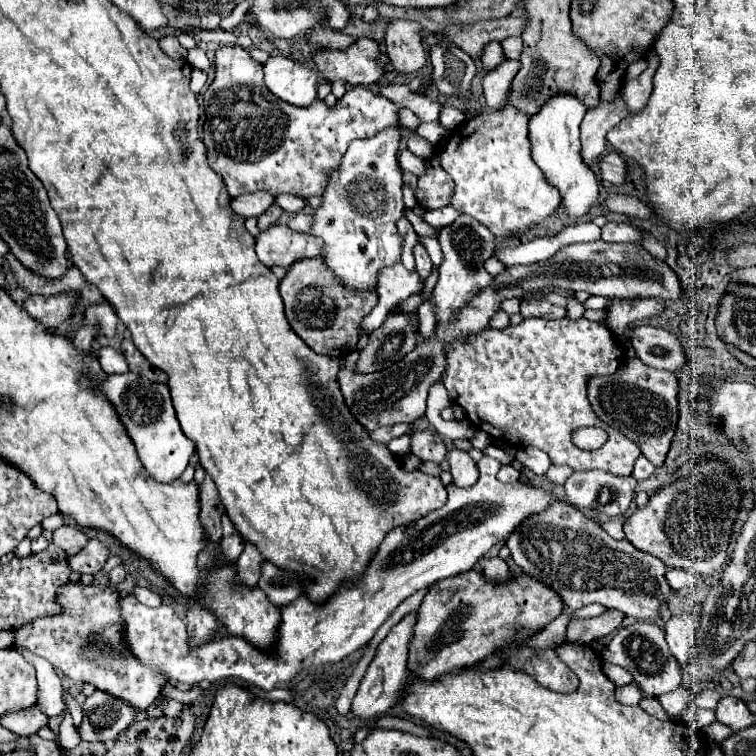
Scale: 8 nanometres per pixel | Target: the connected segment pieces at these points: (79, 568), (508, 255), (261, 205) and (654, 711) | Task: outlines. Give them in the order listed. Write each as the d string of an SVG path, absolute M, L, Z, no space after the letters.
M90 540L82 548L82 552L68 558L68 566L72 568L72 572L78 572L78 574L96 574L98 570L102 570L108 556L110 552L98 540Z
M558 234L554 236L540 236L532 238L528 242L522 242L520 246L514 248L502 248L496 250L494 258L502 262L504 266L514 266L514 264L534 264L552 258L560 248L566 246L566 238Z
M256 192L256 194L250 194L250 196L238 196L230 202L232 210L244 218L258 218L260 214L264 214L274 202L274 196L266 196L264 192Z
M644 698L640 702L640 708L644 708L648 714L660 718L660 720L672 720L672 716L668 716L668 712L660 706L660 702L656 698Z

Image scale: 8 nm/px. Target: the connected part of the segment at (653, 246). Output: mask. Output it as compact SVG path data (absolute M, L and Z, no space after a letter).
M646 232L646 236L644 236L644 248L646 248L652 256L656 256L656 258L660 258L660 260L666 260L666 248L664 248L650 232Z

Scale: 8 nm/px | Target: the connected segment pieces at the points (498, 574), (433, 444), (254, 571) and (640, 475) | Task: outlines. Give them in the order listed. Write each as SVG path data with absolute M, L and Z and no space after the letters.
M482 556L480 560L478 560L478 566L484 570L484 574L486 574L486 578L490 580L490 582L502 582L502 580L506 580L508 576L510 576L510 570L508 570L508 564L500 558L500 556L494 556L494 558L486 558L486 556Z
M414 432L410 452L418 456L422 462L436 462L440 464L446 458L446 446L440 434L432 432Z
M246 542L246 548L244 552L240 554L238 558L238 574L240 574L240 582L246 584L246 586L256 586L258 580L260 580L260 574L262 574L262 564L264 564L264 556L260 554L260 550L252 544L252 542Z
M640 456L638 460L636 460L636 464L634 464L634 470L632 470L632 476L640 482L640 480L646 480L650 474L654 472L654 466L644 458L644 456Z

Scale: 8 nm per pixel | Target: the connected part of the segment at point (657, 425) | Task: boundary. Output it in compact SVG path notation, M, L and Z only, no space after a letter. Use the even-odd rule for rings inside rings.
M638 358L624 360L614 376L596 376L588 384L588 398L596 416L630 438L654 466L662 466L670 450L670 442L678 422L676 394L678 380L672 372L650 368ZM628 430L634 430L634 434Z

